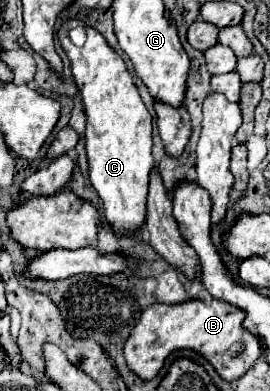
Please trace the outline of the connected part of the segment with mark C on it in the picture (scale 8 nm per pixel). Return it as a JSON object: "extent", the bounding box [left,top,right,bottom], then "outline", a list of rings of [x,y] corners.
{"extent":[58,19,154,237],"outline":[[[66,19],[58,31],[60,45],[64,53],[68,55],[72,63],[72,73],[74,81],[78,85],[78,91],[82,95],[84,103],[84,113],[86,113],[86,155],[90,163],[90,181],[94,189],[98,191],[102,203],[104,203],[104,215],[116,229],[116,237],[122,237],[126,231],[134,231],[144,223],[144,213],[146,213],[146,191],[148,191],[148,173],[154,165],[152,157],[152,115],[148,113],[146,105],[142,103],[138,89],[134,85],[132,75],[126,69],[126,63],[122,61],[120,55],[108,45],[108,41],[94,29],[88,27],[86,31],[86,43],[82,47],[76,47],[72,39],[68,37],[68,23]]]}

